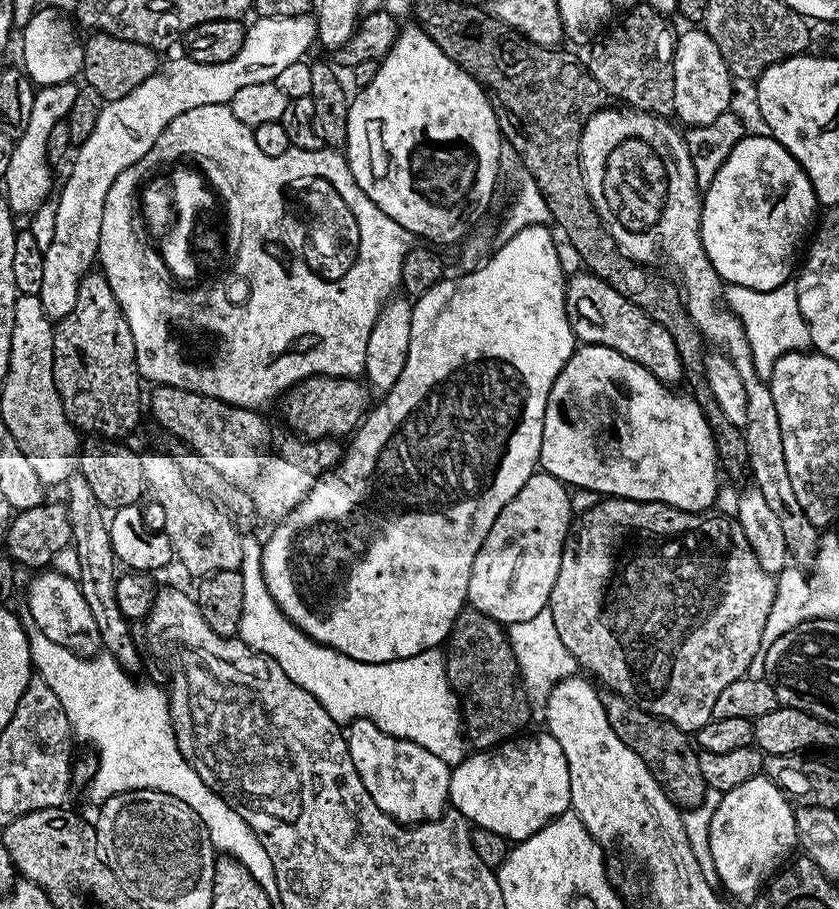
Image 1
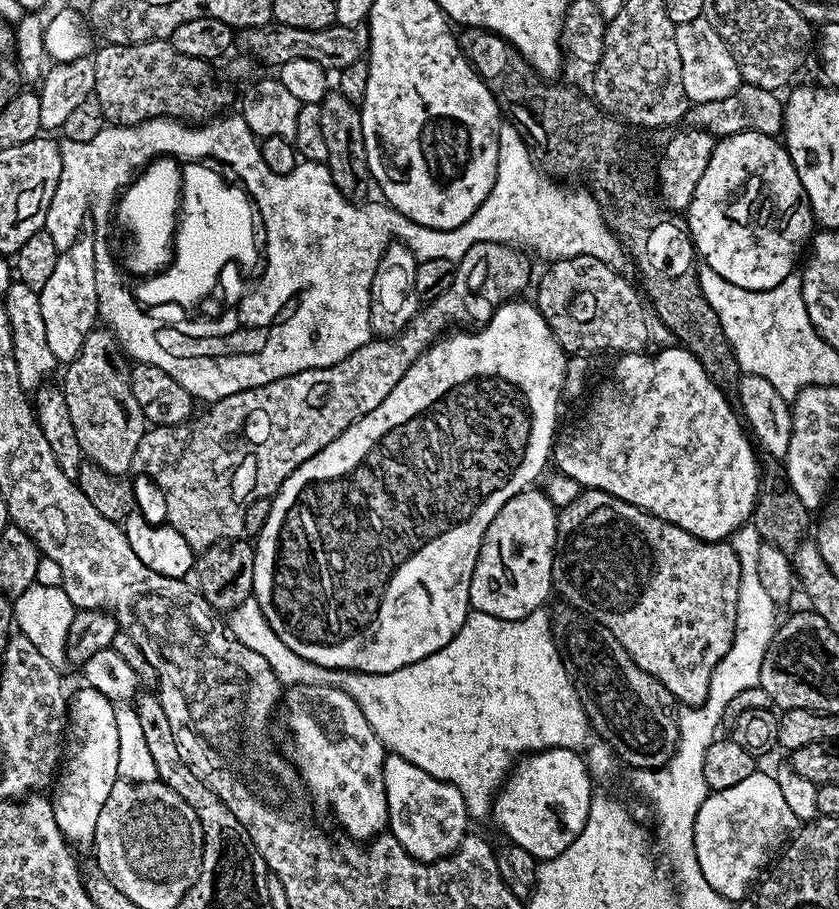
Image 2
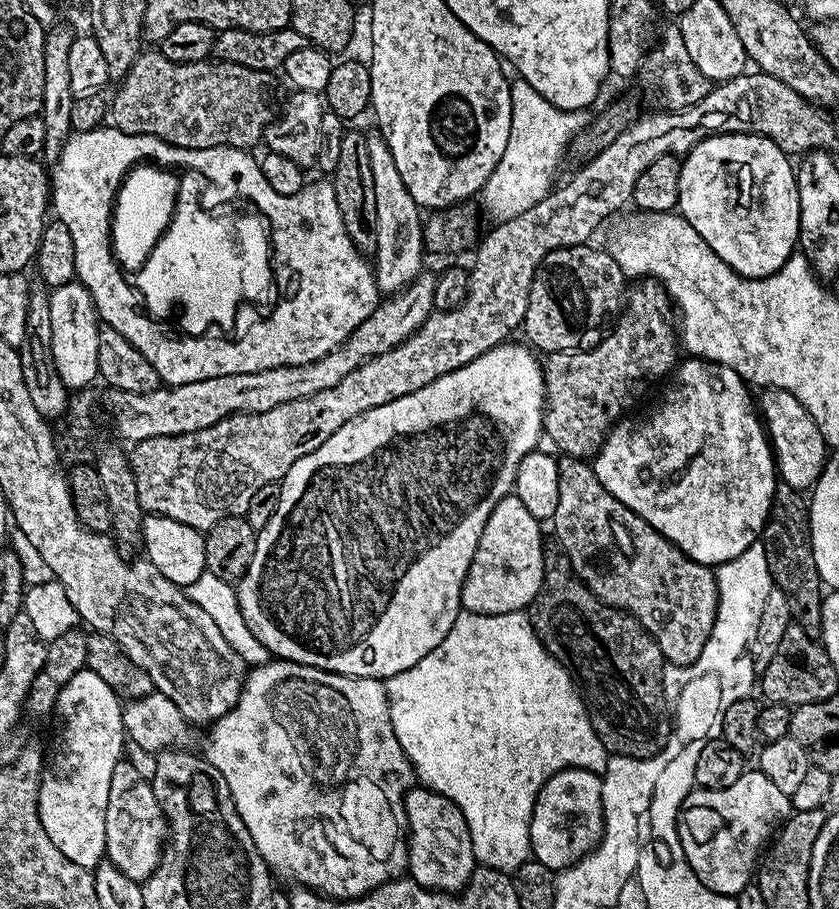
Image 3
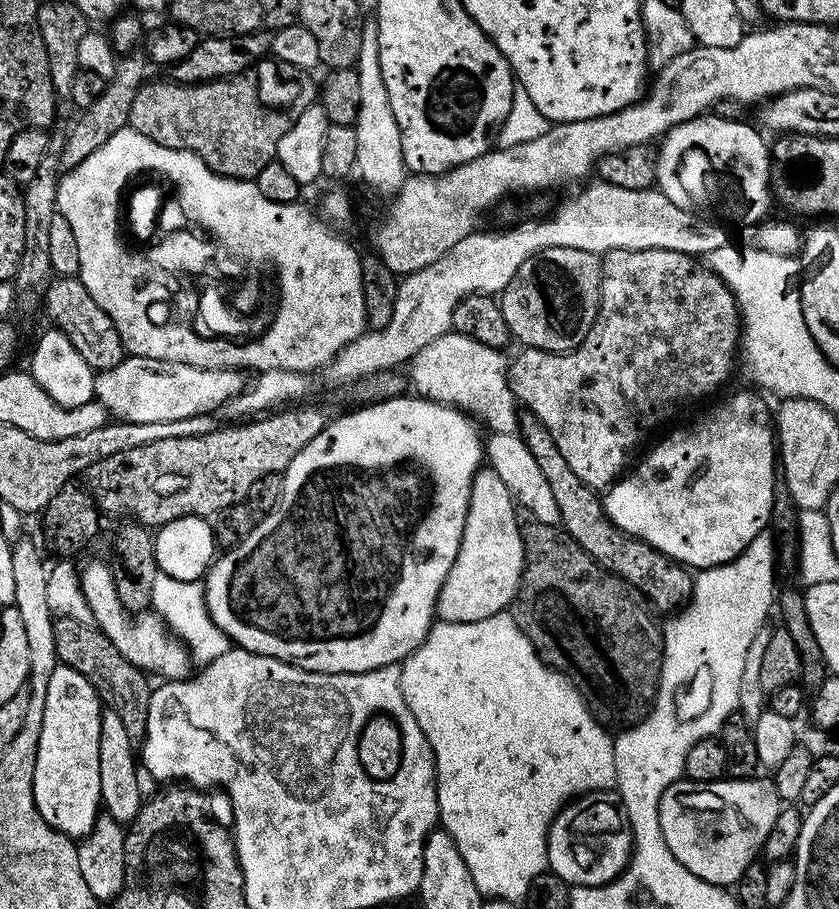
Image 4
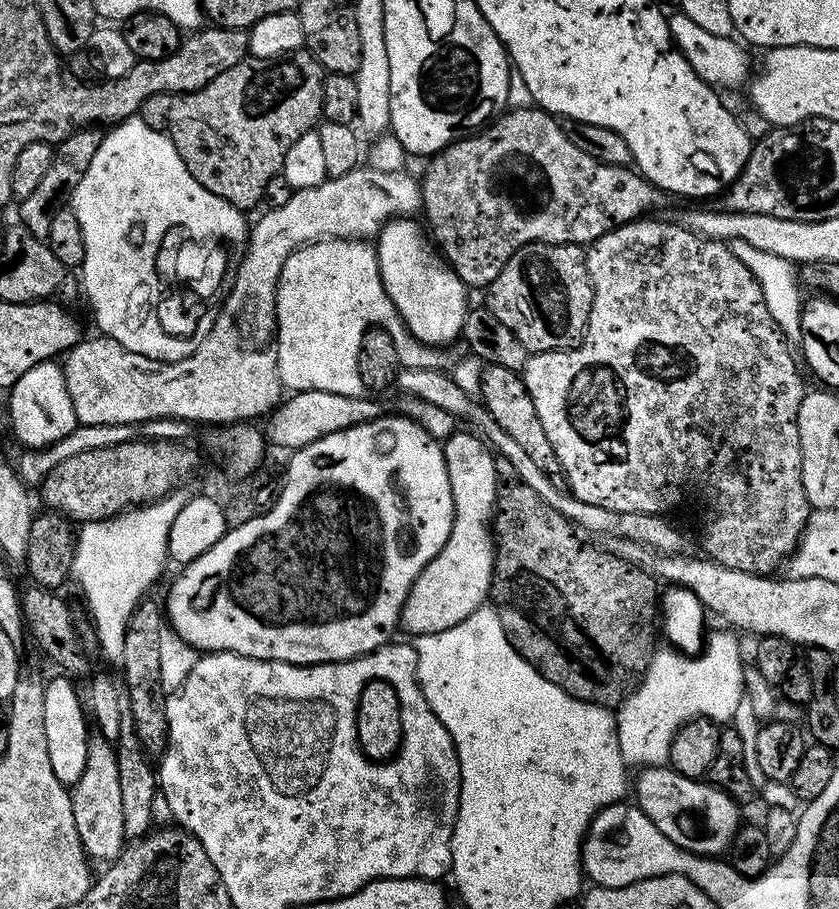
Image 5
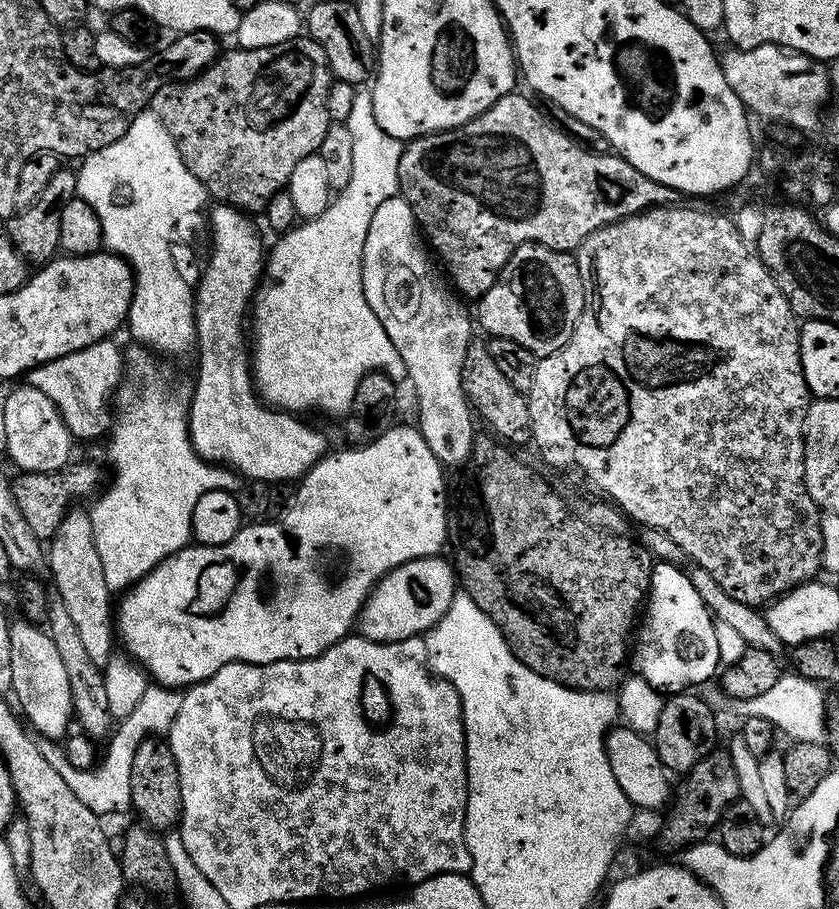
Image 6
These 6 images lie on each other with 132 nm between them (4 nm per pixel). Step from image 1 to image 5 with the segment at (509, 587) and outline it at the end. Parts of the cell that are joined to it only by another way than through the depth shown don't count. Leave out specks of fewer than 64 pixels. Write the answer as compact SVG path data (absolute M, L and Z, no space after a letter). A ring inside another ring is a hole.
M456 430L442 444L448 481L452 487L452 498L456 502L464 500L464 512L457 511L455 513L450 538L410 586L410 594L400 611L400 628L403 631L408 631L409 637L412 638L426 634L438 634L442 630L450 630L450 626L458 626L458 622L462 622L467 616L474 614L474 610L485 607L492 590L494 536L490 531L490 521L494 515L498 491L498 483L496 484L497 457L494 455L493 449L479 435L473 434L471 431L468 432Z

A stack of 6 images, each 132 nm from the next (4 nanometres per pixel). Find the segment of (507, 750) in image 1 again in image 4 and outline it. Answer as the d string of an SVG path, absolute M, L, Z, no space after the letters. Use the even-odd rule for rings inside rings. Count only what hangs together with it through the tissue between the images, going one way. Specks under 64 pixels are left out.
M615 790L586 792L569 800L552 819L548 831L548 868L569 886L593 888L617 880L633 851L632 827L620 793Z

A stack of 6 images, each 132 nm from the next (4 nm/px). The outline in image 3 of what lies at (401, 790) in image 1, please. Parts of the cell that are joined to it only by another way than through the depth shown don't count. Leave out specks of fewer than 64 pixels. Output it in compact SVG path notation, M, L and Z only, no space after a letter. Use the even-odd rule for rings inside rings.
M413 786L405 792L404 809L408 815L407 875L431 892L463 892L478 865L462 810L454 806L449 796L431 792L423 786Z

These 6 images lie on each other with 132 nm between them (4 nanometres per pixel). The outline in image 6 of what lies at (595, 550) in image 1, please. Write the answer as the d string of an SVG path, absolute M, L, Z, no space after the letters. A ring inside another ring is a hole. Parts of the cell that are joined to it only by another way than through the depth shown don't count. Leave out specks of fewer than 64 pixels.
M480 338L473 339L466 350L466 358L462 366L462 386L464 394L468 397L468 403L475 415L480 416L493 428L501 441L509 445L528 444L532 439L532 423L530 422L530 410L528 409L528 397L523 392L514 390L513 384L498 370L494 358L490 354L487 343Z

